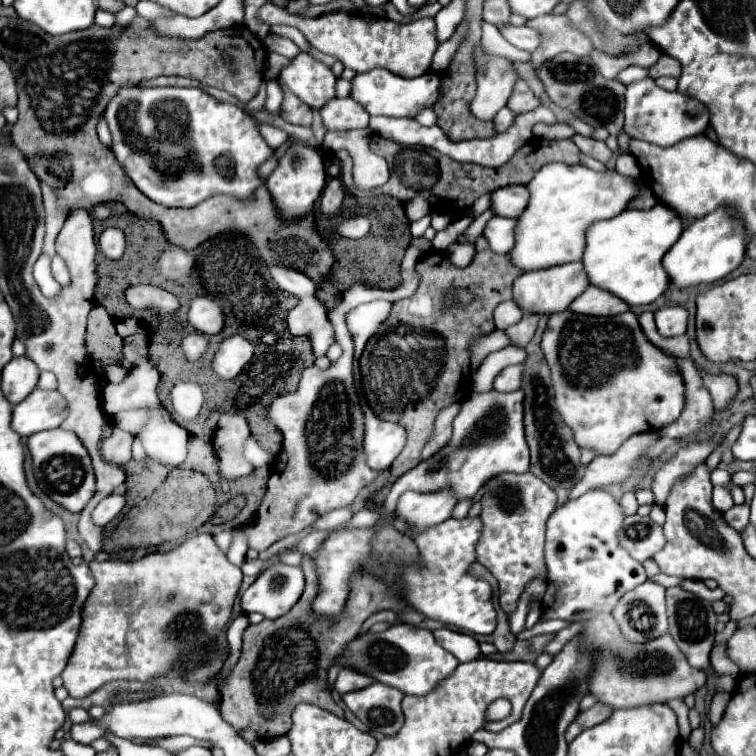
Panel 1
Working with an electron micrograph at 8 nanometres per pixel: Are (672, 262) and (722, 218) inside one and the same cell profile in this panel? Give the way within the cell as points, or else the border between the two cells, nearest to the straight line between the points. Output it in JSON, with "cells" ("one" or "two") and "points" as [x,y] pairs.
{"cells":"one","points":[[695,239],[725,223]]}

